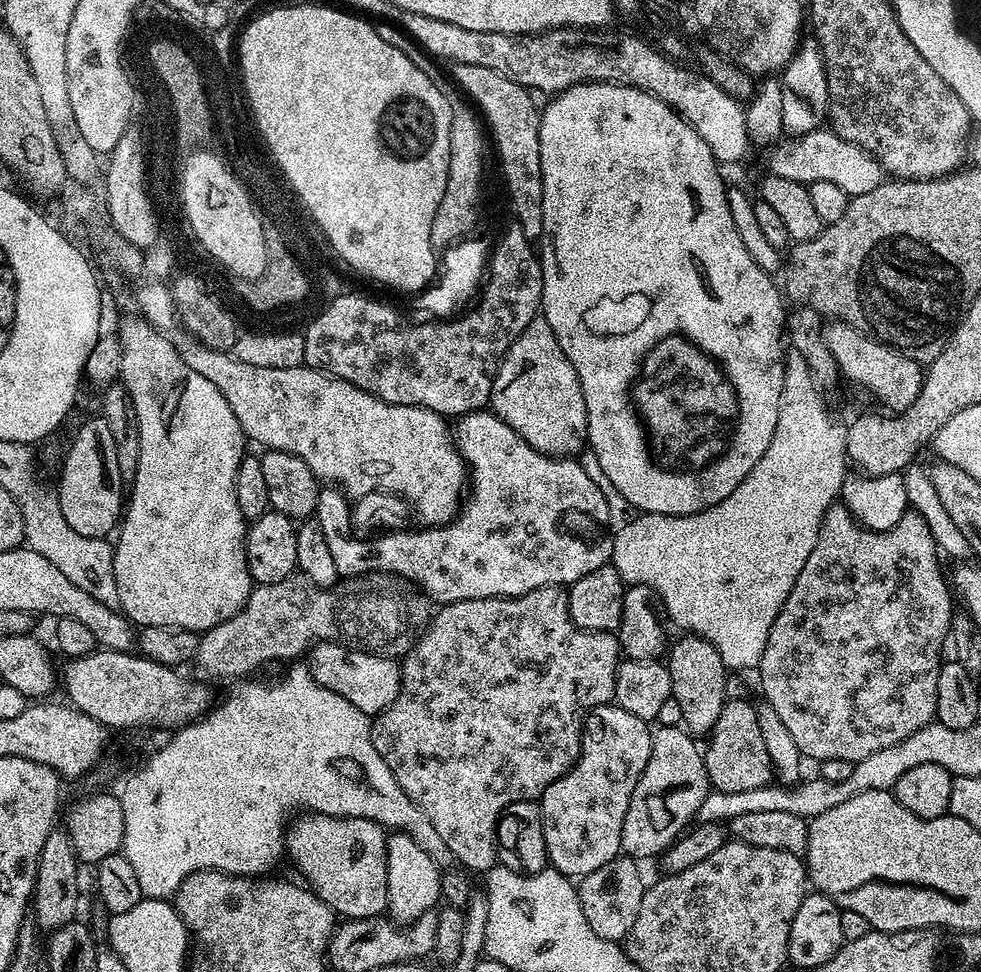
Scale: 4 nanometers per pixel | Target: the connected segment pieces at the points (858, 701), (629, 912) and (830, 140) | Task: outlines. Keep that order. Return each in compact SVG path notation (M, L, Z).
M837 502L826 510L822 526L818 530L818 542L814 542L814 550L810 550L810 558L806 558L806 566L802 566L802 574L798 574L794 590L790 590L786 602L782 602L782 610L778 610L778 618L774 618L774 626L770 626L766 650L762 650L758 665L760 688L764 691L763 699L782 718L783 725L790 730L802 757L809 761L812 759L813 762L830 758L855 762L870 758L870 754L878 754L878 750L886 750L886 746L894 746L902 742L902 738L910 738L914 730L922 730L922 726L936 720L938 674L942 663L940 655L944 652L944 644L946 648L954 613L954 592L946 576L940 573L940 560L942 561L942 556L938 551L937 533L936 536L932 533L927 518L919 516L915 510L905 512L904 517L893 528L881 532L860 527L843 503Z
M621 854L606 862L606 866L598 866L594 874L579 877L582 914L586 914L586 922L590 922L590 930L594 930L598 938L620 942L630 934L634 918L638 918L638 906L642 906L646 887L646 880L640 877L640 868L637 861Z
M821 126L815 132L805 132L802 136L786 140L771 149L773 152L768 156L767 169L771 175L790 178L806 185L834 182L834 186L839 186L849 198L866 194L882 183L879 162L866 150L862 150L857 144L846 142L837 132L829 131L827 127Z

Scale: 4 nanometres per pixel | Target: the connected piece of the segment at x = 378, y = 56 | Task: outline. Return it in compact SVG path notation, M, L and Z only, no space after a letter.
M292 4L289 8L272 8L269 12L262 13L257 20L249 22L248 29L240 36L238 68L242 73L242 83L247 95L248 105L251 108L252 119L255 121L255 127L258 129L259 135L264 135L264 140L268 143L269 150L272 151L270 156L274 161L275 167L287 178L290 186L300 196L300 201L305 211L324 232L329 249L335 254L337 252L354 271L361 272L362 275L369 276L370 279L377 280L380 284L389 284L392 288L401 288L404 292L414 292L416 294L432 284L438 276L438 252L437 249L432 247L430 242L430 226L434 222L434 214L438 214L438 202L442 202L442 194L446 194L446 182L448 181L448 171L450 170L450 122L454 118L454 104L451 99L448 101L444 97L443 90L436 85L437 81L429 76L427 72L418 70L418 66L414 66L414 62L410 62L410 58L406 58L406 54L402 54L402 50L394 50L394 46L390 46L390 42L382 42L382 38L378 38L375 27L371 23L368 25L366 21L359 20L359 18L364 18L353 14L351 11L343 11L339 12L336 8L323 8L320 4Z

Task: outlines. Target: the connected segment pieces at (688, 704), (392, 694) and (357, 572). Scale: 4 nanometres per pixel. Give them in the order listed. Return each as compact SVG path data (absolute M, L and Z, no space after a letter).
M695 634L681 636L684 637L677 644L675 641L666 653L666 663L672 683L672 699L678 702L678 706L682 706L683 727L691 732L693 737L700 738L712 731L718 714L722 714L729 673L718 650L714 650L710 642Z
M315 644L306 653L306 667L314 682L318 682L318 686L326 686L326 690L334 694L342 694L346 702L358 706L358 710L362 710L369 718L391 706L394 698L398 698L400 693L400 664L395 659L387 656L372 656L369 652L359 652L357 648L348 648L345 644Z
M491 410L468 412L466 415L459 417L454 424L454 439L460 457L464 459L465 465L470 469L470 491L467 493L460 511L457 512L451 522L442 524L438 528L421 527L419 530L388 530L379 538L361 538L353 532L352 510L343 491L335 486L321 487L314 519L322 526L322 534L326 534L327 546L330 549L330 554L334 557L334 566L338 566L341 577L365 576L368 572L390 572L393 576L401 576L404 580L412 581L428 597L429 601L443 606L459 600L481 600L495 596L521 596L522 594L530 594L530 590L538 590L539 588L571 586L574 582L578 582L578 578L590 574L590 570L598 570L603 564L611 561L613 533L610 528L608 532L608 500L604 497L603 490L596 485L597 477L595 475L592 477L579 464L579 459L547 456L538 450L534 450L517 432L510 430L510 426L506 426L506 422L502 422L502 418L498 418L495 412Z

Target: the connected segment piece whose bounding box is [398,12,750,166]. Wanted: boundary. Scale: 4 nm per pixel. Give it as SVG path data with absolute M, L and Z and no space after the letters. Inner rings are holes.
M400 12L398 24L407 32L429 56L437 61L452 60L453 65L469 64L470 66L486 66L486 70L494 70L510 82L518 82L522 87L542 90L549 94L565 92L575 84L625 84L643 92L654 94L666 106L670 106L698 134L702 134L702 142L710 146L714 158L721 165L736 164L748 152L750 137L748 123L744 117L745 105L729 96L714 84L710 78L682 68L673 59L664 55L658 48L651 48L638 36L630 36L626 32L608 32L612 30L589 30L587 28L553 28L550 32L542 32L534 36L511 36L501 32L483 32L482 30L462 30L462 26L454 26L450 22L442 22L438 18L426 18L424 14Z

